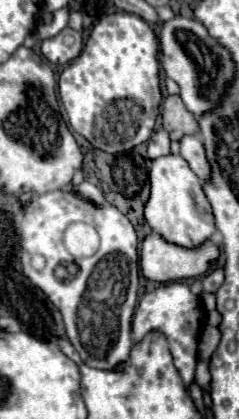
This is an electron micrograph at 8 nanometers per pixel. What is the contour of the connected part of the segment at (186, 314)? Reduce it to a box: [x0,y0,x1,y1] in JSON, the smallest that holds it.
[132,282,204,386]

